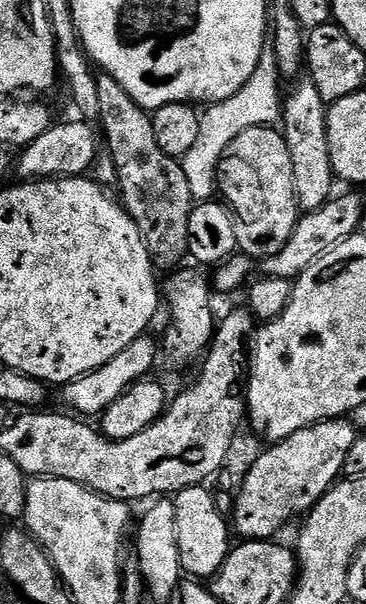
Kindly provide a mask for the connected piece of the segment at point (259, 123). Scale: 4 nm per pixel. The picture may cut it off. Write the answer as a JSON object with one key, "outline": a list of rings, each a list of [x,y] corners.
{"outline":[[[268,46],[263,50],[263,57],[253,72],[253,78],[233,94],[233,98],[225,98],[212,103],[208,112],[202,113],[200,137],[189,150],[189,154],[181,157],[185,174],[188,176],[192,194],[196,201],[210,200],[216,195],[219,183],[219,163],[223,160],[225,150],[233,146],[234,140],[245,130],[250,128],[261,128],[264,126],[275,126],[280,123],[283,105],[285,103],[285,88],[281,85],[279,74],[279,63],[275,57],[274,47]]]}

